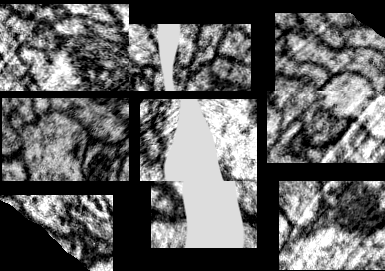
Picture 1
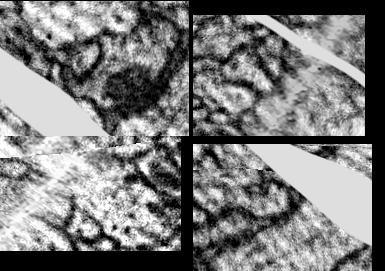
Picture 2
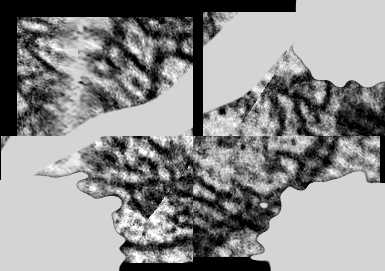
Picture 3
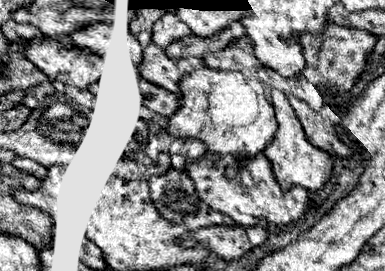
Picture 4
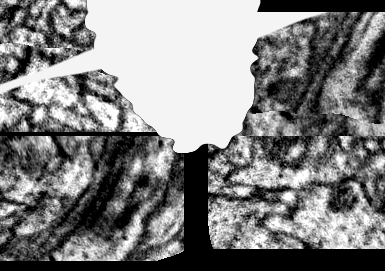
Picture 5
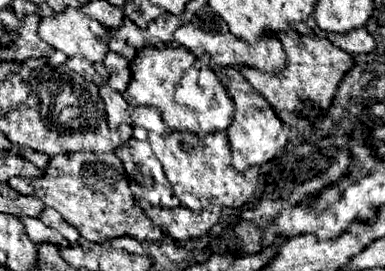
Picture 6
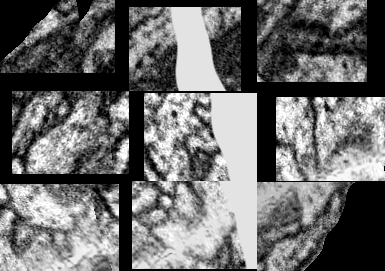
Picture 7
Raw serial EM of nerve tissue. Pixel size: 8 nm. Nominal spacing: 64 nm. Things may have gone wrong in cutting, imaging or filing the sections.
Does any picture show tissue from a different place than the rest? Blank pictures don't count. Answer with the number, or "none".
none

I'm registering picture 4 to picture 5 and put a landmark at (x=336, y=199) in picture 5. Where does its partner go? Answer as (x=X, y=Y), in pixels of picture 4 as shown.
(x=120, y=188)

